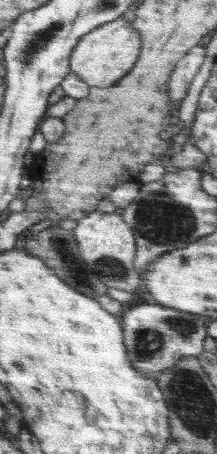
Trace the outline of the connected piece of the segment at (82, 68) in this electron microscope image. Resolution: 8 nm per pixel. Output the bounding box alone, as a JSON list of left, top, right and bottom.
[70,17,142,87]

